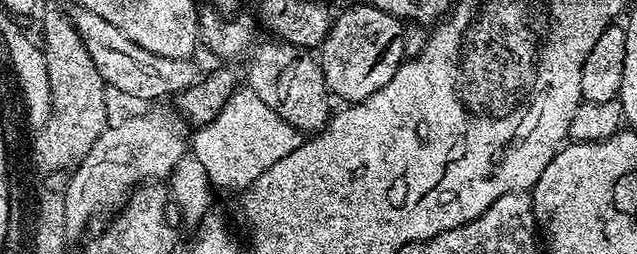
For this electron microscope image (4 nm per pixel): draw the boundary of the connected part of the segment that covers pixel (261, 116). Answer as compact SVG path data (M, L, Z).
M243 86L231 95L229 102L225 102L221 114L217 114L213 122L194 131L189 140L189 152L205 166L205 174L216 189L246 190L269 170L269 166L273 166L273 162L281 162L281 158L293 154L299 143L301 133L289 126L281 114L273 114L257 94Z

